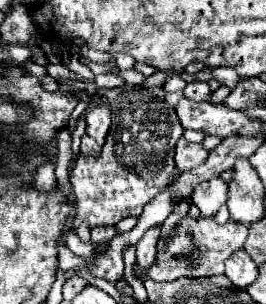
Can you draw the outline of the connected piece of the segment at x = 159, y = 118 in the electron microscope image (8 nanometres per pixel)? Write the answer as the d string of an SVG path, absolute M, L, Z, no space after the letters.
M157 71L147 77L143 87L131 89L107 89L105 97L111 103L111 131L103 145L101 155L79 155L73 171L71 185L75 193L73 227L87 221L95 225L117 225L125 217L139 217L143 207L151 203L165 187L167 177L175 169L173 153L177 141L183 137L183 127L175 115L175 109L165 103L163 81L167 73Z

